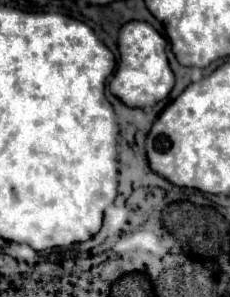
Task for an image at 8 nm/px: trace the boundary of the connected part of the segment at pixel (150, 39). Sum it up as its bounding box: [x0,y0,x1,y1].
[110,21,174,107]

